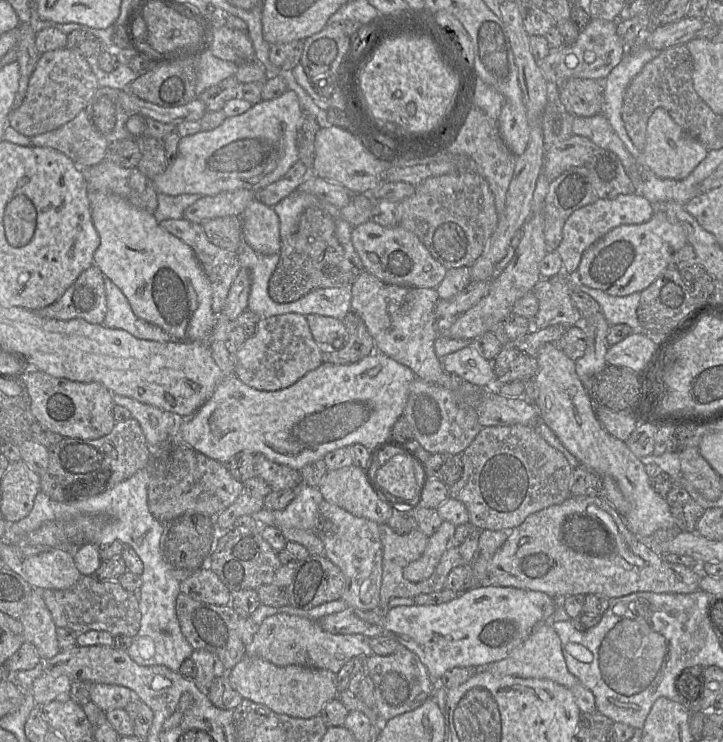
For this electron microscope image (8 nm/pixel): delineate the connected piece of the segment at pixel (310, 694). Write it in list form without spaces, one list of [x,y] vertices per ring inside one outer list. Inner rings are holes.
[[[244,656],[226,675],[231,687],[244,699],[294,718],[312,718],[319,715],[323,706],[338,694],[336,676],[329,670],[299,665],[282,667],[260,657]]]

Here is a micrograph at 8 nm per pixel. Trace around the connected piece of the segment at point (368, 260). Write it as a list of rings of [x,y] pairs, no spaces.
[[[369,220],[353,227],[351,241],[364,270],[384,283],[435,289],[445,277],[446,267],[432,257],[414,233],[400,225],[384,227]]]

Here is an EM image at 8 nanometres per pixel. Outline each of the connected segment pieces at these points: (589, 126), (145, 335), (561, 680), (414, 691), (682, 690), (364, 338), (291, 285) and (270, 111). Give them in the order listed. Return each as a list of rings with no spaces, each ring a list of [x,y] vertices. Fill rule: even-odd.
[[[603,113],[590,117],[575,117],[572,134],[587,137],[600,149],[615,153],[621,160],[628,176],[631,175],[634,168],[638,168],[635,158],[626,149]]]
[[[105,277],[107,314],[103,325],[112,329],[123,329],[136,338],[168,342],[172,337],[162,328],[151,324],[133,312],[131,305],[123,292],[107,277]]]
[[[551,621],[538,624],[528,638],[506,658],[490,663],[480,668],[480,670],[488,671],[497,676],[515,676],[554,681],[572,692],[581,713],[597,711],[593,693],[584,687],[579,680],[569,672],[563,656],[560,638],[553,629]]]
[[[399,645],[393,654],[387,656],[370,655],[366,658],[365,670],[374,682],[374,709],[381,722],[420,707],[435,689],[426,666],[414,652],[403,645]]]
[[[702,666],[688,667],[677,676],[675,681],[680,703],[690,712],[700,711],[705,685],[704,668]]]
[[[350,310],[341,321],[345,328],[344,341],[336,339],[331,345],[319,345],[323,363],[351,364],[376,352],[372,336],[363,320],[354,311]],[[332,346],[335,346],[335,349]]]
[[[309,207],[301,214],[297,229],[281,240],[279,261],[269,280],[268,294],[277,303],[290,303],[317,288],[352,286],[359,272],[337,239],[334,218],[317,207]]]
[[[287,89],[280,97],[272,100],[261,100],[237,116],[226,117],[224,122],[210,131],[203,131],[181,137],[177,157],[164,173],[152,179],[157,193],[170,196],[181,194],[199,194],[212,196],[236,189],[258,191],[281,179],[299,160],[296,145],[297,131],[302,124],[303,111],[297,94]]]

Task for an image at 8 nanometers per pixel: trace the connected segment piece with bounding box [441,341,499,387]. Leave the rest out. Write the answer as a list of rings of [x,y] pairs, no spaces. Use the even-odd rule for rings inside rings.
[[[475,341],[443,357],[441,364],[445,371],[459,376],[474,386],[499,385],[495,378],[492,361],[480,354]]]

